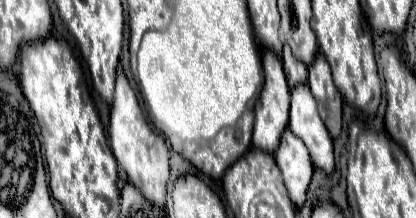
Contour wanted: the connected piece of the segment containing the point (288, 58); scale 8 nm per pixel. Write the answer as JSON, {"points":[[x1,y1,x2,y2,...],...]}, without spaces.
{"points":[[288,44,284,46,284,52,282,52,282,66,284,66,284,74,286,74,286,80,288,80,288,86,294,88,298,84,306,84,308,80,308,68,296,60,288,48]]}

